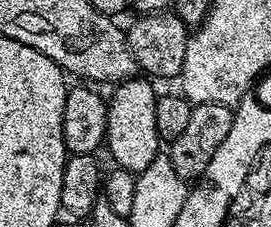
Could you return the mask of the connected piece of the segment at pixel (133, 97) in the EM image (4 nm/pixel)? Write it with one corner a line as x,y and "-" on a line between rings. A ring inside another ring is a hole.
146,78
123,80
109,93
106,109
108,126
106,127
105,151
110,151
113,163
117,167
135,174
148,170
152,162
160,155
160,141
156,130
156,102
159,93
154,92

